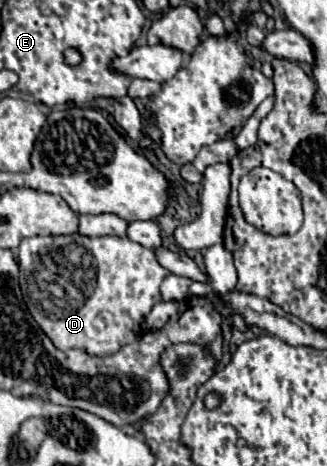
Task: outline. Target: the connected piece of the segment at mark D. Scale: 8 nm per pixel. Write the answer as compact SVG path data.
M80 233L60 237L28 237L18 247L20 289L28 311L50 341L60 349L86 349L92 355L116 353L128 343L128 333L140 331L144 317L162 301L160 283L168 271L156 261L152 249L146 249L128 237L86 237Z

